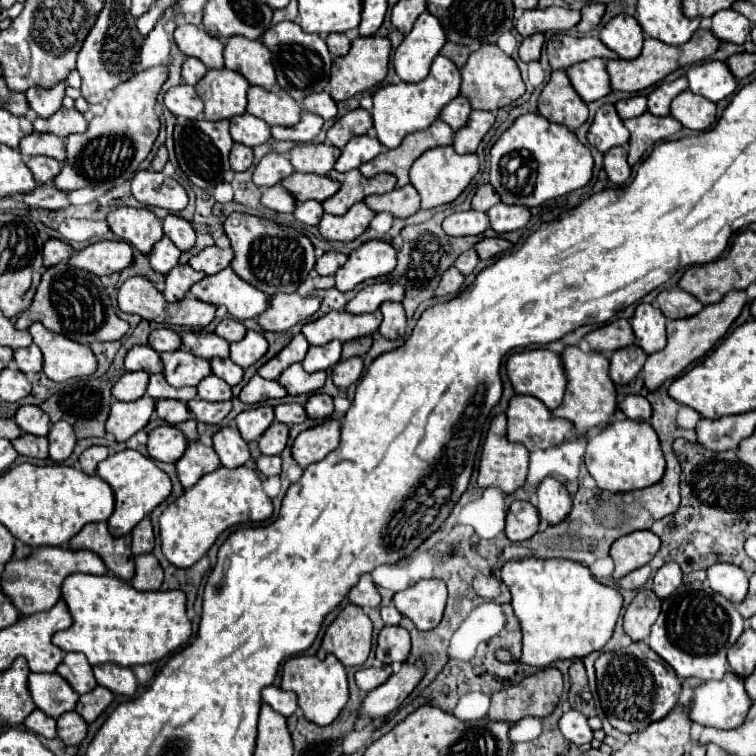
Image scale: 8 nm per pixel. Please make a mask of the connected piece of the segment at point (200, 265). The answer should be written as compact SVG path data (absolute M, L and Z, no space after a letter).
M212 245L212 247L202 249L198 255L194 255L188 263L196 271L204 271L206 275L214 275L214 273L222 271L224 267L228 267L232 257L234 257L232 249L220 249L216 245Z

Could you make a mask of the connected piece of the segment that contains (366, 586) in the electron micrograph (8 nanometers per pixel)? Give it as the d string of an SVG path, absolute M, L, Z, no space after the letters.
M362 575L360 581L350 589L348 593L348 599L354 603L354 605L360 605L364 609L370 609L370 607L380 607L380 593L372 581L370 575Z

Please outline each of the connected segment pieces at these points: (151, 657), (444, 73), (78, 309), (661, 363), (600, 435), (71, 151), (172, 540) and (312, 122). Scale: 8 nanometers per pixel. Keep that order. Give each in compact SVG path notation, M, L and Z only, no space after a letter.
M74 573L66 577L62 585L62 599L66 601L74 625L66 631L58 631L52 637L52 643L62 651L78 651L84 653L90 665L114 663L120 667L134 667L144 663L160 661L162 657L174 653L182 645L188 643L192 627L186 617L186 595L184 591L136 591L126 581L118 581L112 575L86 575Z
M438 55L430 67L430 73L424 81L420 83L396 83L396 85L384 85L380 87L372 97L374 97L374 109L372 109L372 119L374 119L374 129L376 129L376 137L378 141L388 147L388 149L394 149L402 143L402 139L408 135L408 133L414 133L414 131L420 131L420 129L428 129L440 109L450 103L460 91L460 71L458 67Z
M58 263L42 273L42 281L30 307L18 315L14 325L16 329L28 329L36 321L46 325L50 331L84 345L94 341L118 341L130 329L130 325L116 315L100 277L94 277L94 273L84 269L74 269L68 263Z
M732 291L720 303L706 305L698 315L668 321L668 343L666 343L666 347L662 351L658 351L658 353L648 355L646 365L642 369L644 371L642 373L644 387L648 391L656 391L664 381L678 377L690 363L704 357L718 343L718 339L728 331L732 321L740 315L744 303L746 303L746 293L744 291Z
M632 419L604 425L596 435L588 439L584 463L600 489L632 491L658 483L664 475L664 455L658 443L658 435L650 423L638 423Z
M152 67L118 85L114 99L106 105L106 111L94 117L82 135L66 137L66 161L62 163L62 171L54 177L52 185L62 191L74 191L80 187L98 187L106 183L110 183L110 187L118 187L128 181L132 177L132 161L136 173L138 165L148 157L158 137L160 121L156 115L156 97L164 81L166 67Z
M242 465L238 469L220 467L204 475L194 487L186 489L182 497L170 503L160 515L160 541L164 557L176 567L190 567L212 547L216 537L232 527L250 521L264 521L272 515L272 501L262 489L258 471Z
M304 111L302 119L296 125L292 125L292 127L278 127L278 125L272 127L272 137L276 141L296 141L296 143L314 141L316 135L322 129L322 123L324 123L322 117Z

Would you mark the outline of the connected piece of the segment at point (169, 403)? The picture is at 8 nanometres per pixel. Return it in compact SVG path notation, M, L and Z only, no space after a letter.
M158 399L156 401L156 415L164 419L168 425L178 425L186 419L190 419L190 411L186 403L178 399Z

